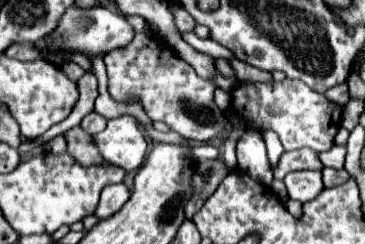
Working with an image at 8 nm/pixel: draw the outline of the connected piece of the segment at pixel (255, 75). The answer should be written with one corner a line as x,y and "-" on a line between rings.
229,59
229,65
233,67
235,77
237,77
239,83
267,83
267,81
271,81
271,75
267,71
261,71
257,67
245,65
243,61

